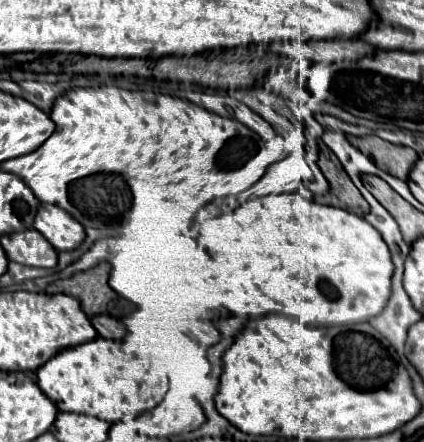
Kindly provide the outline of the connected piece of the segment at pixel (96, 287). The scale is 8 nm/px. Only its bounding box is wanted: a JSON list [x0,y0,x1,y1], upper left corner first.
[45,263,119,317]

